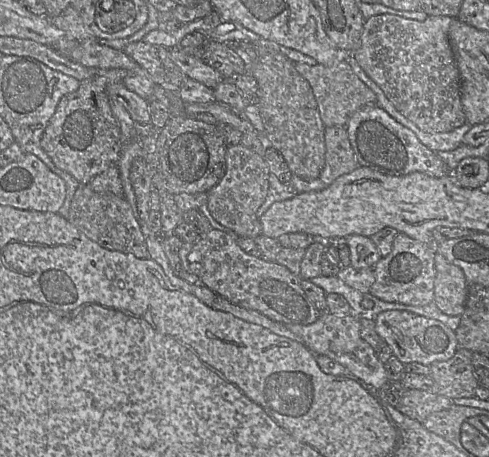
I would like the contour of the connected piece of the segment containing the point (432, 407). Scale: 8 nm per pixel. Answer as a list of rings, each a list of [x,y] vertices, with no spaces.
[[[404,390],[395,407],[403,415],[422,424],[432,413],[450,408],[453,400],[437,393],[423,390]]]

